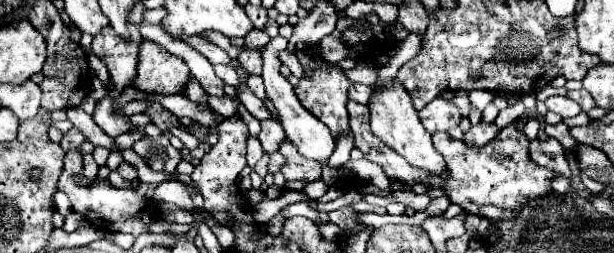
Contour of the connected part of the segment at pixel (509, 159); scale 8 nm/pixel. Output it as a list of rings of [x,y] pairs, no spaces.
[[[509,123],[501,129],[501,135],[485,147],[485,151],[469,151],[465,143],[449,137],[449,133],[435,133],[433,145],[445,159],[445,167],[449,175],[439,179],[439,187],[445,189],[445,195],[451,197],[467,213],[487,217],[487,219],[511,219],[519,213],[521,205],[525,205],[533,197],[543,197],[551,191],[551,179],[557,173],[539,167],[529,159],[529,141],[523,131]]]

